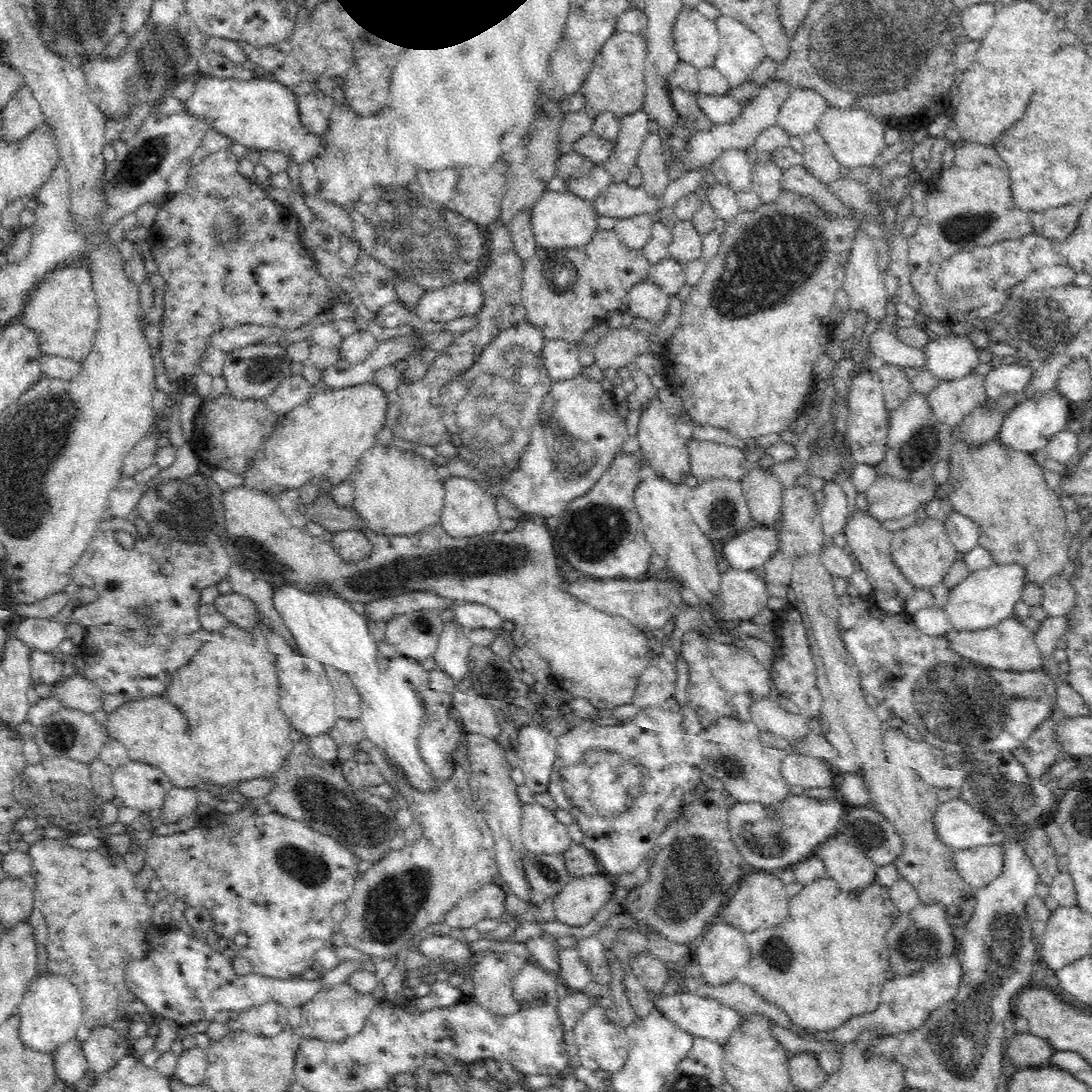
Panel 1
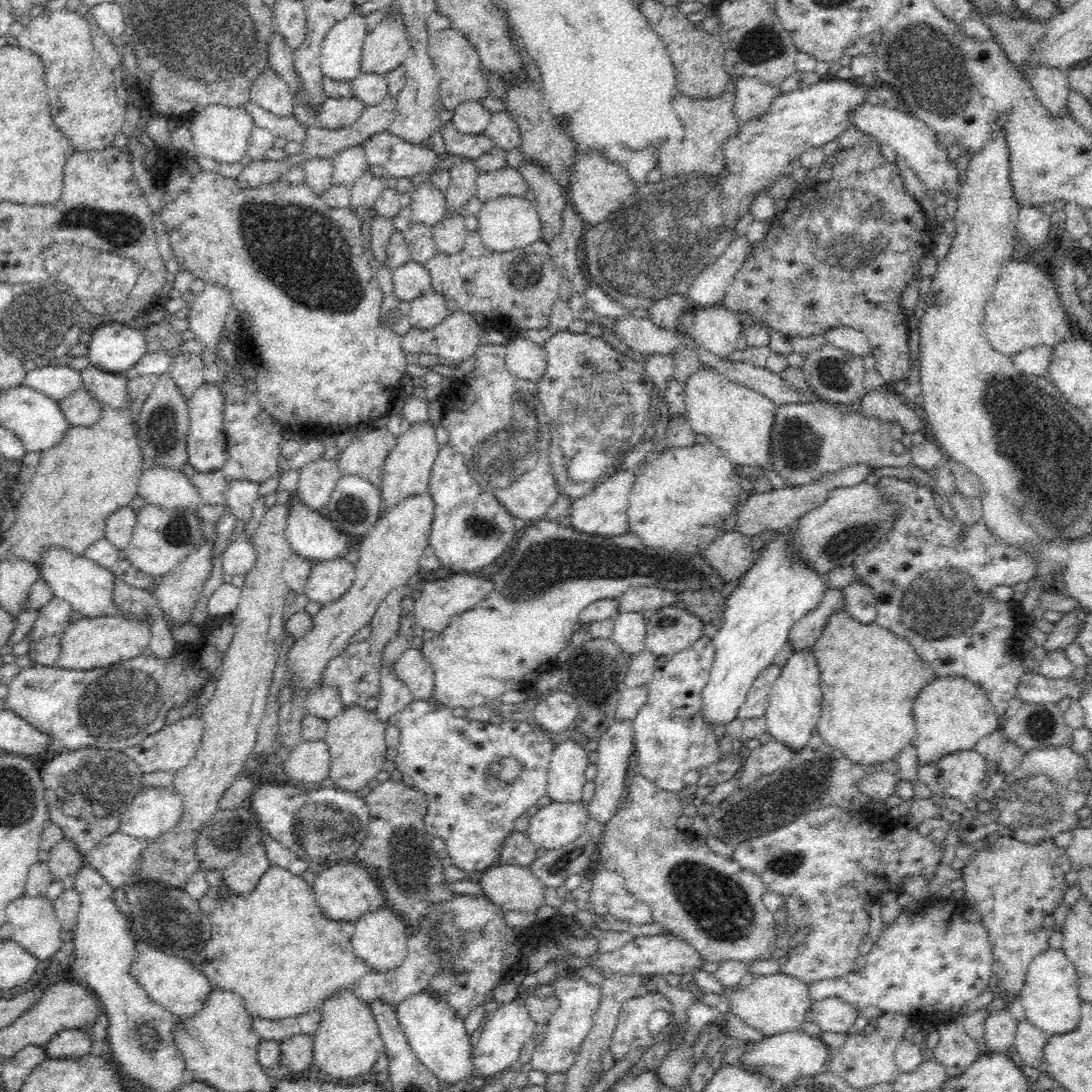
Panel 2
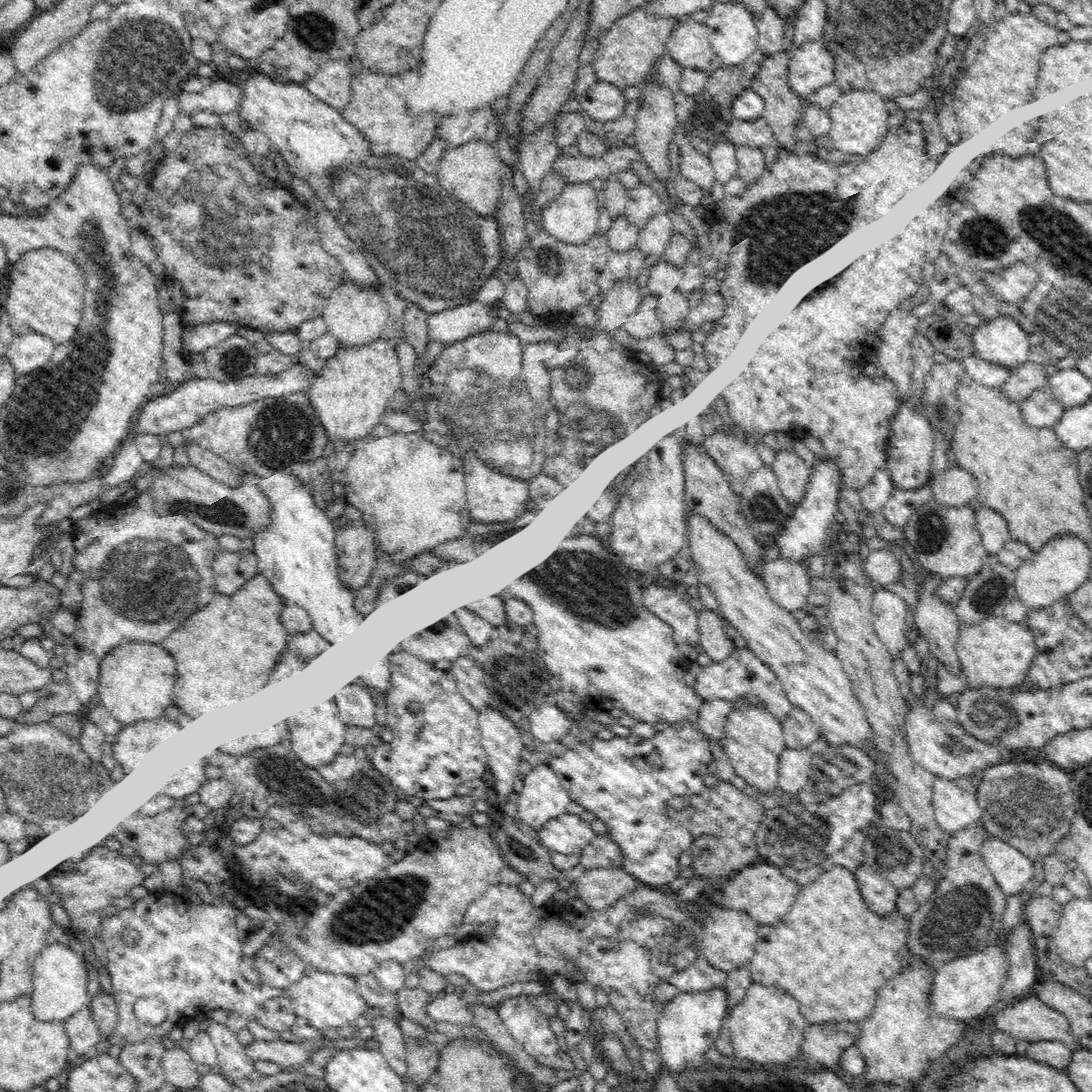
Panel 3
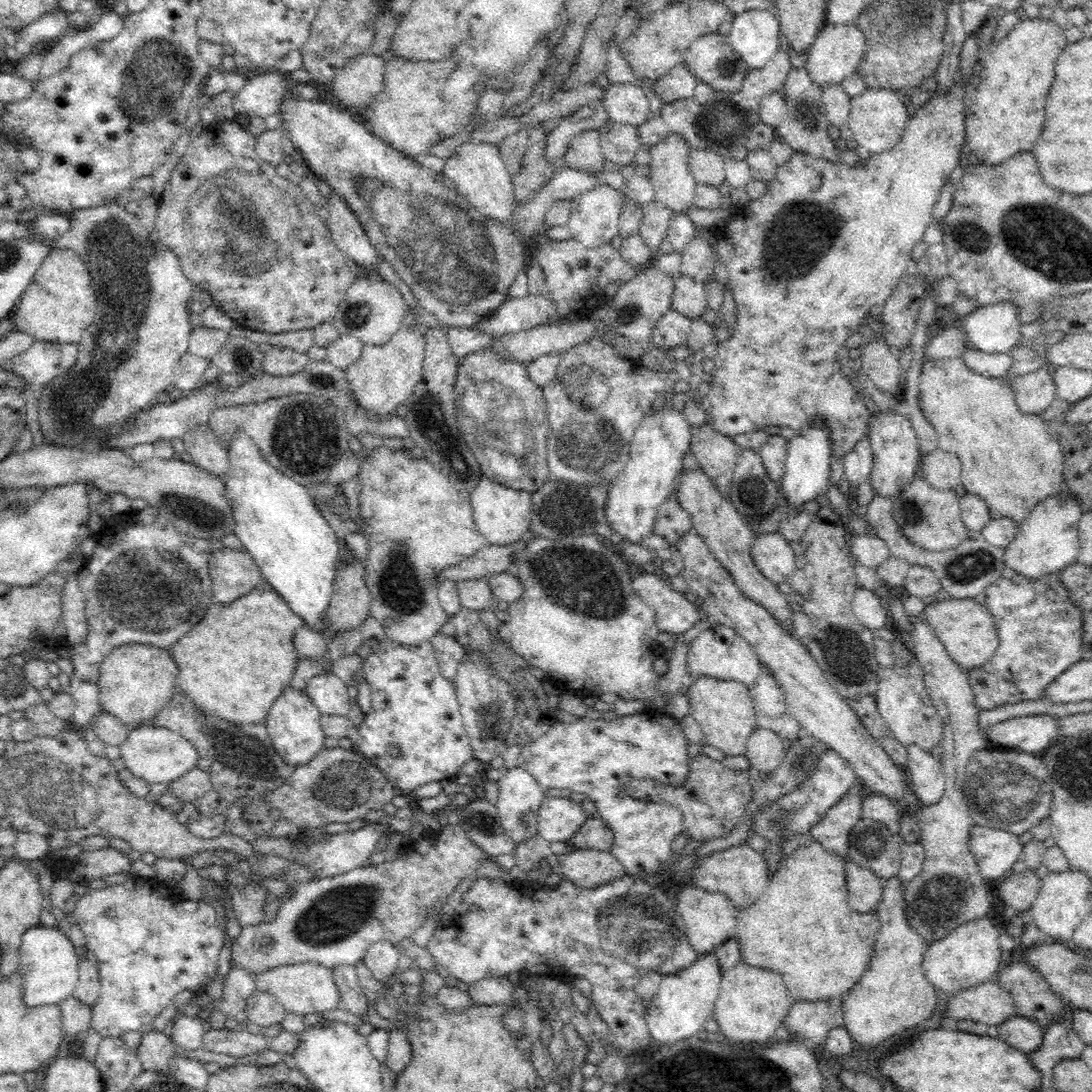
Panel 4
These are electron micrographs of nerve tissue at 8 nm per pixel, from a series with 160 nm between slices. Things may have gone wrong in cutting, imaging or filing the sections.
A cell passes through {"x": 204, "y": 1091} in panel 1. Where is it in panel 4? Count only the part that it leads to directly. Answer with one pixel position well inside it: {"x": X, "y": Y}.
{"x": 155, "y": 1051}

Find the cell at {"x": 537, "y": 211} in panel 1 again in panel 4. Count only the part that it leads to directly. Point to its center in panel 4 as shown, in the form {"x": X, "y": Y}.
{"x": 595, "y": 215}

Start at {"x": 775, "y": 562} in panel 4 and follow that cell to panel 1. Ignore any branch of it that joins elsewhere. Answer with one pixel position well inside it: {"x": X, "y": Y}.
{"x": 743, "y": 593}

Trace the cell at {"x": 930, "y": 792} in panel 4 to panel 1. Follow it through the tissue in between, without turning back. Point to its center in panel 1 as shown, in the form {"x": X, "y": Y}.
{"x": 959, "y": 825}

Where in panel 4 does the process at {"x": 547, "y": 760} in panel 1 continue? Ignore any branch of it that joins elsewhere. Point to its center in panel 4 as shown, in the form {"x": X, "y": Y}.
{"x": 519, "y": 799}

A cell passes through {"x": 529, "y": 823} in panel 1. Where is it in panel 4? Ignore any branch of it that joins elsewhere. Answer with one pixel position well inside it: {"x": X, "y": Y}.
{"x": 559, "y": 818}

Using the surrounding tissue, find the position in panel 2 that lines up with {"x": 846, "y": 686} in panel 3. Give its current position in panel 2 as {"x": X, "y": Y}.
{"x": 268, "y": 671}

